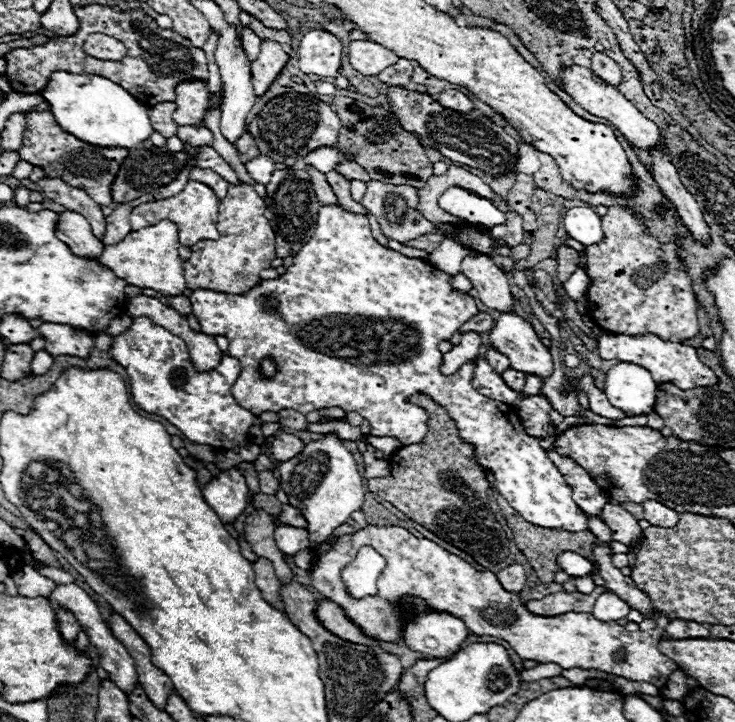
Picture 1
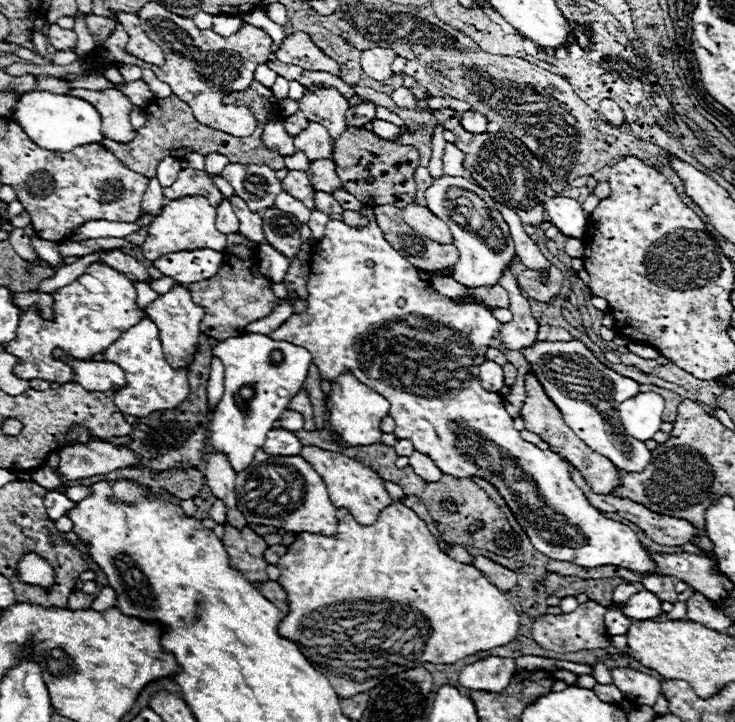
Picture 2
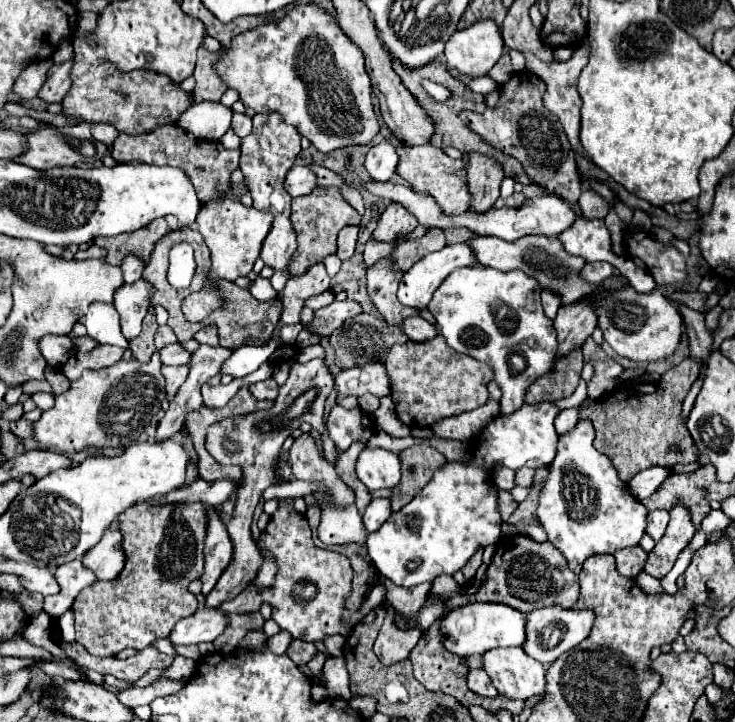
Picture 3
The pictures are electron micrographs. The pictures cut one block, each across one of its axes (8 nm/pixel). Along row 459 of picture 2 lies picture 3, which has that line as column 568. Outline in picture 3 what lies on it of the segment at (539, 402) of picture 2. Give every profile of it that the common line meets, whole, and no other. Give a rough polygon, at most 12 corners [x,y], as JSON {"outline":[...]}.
{"outline":[[502,536],[476,594],[520,612],[576,604],[578,574],[554,544]]}

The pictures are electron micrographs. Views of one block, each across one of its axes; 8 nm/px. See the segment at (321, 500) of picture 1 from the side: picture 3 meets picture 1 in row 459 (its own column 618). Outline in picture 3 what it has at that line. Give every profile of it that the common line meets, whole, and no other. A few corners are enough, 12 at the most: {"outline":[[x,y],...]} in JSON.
{"outline":[[658,290],[598,302],[604,340],[656,362],[680,344],[684,320]]}

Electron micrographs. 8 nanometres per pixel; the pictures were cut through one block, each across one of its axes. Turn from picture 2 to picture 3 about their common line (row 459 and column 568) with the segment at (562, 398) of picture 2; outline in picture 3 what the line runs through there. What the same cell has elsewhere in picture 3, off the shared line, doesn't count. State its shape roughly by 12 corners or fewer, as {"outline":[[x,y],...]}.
{"outline":[[592,610],[528,614],[528,656],[552,664],[590,634]]}

